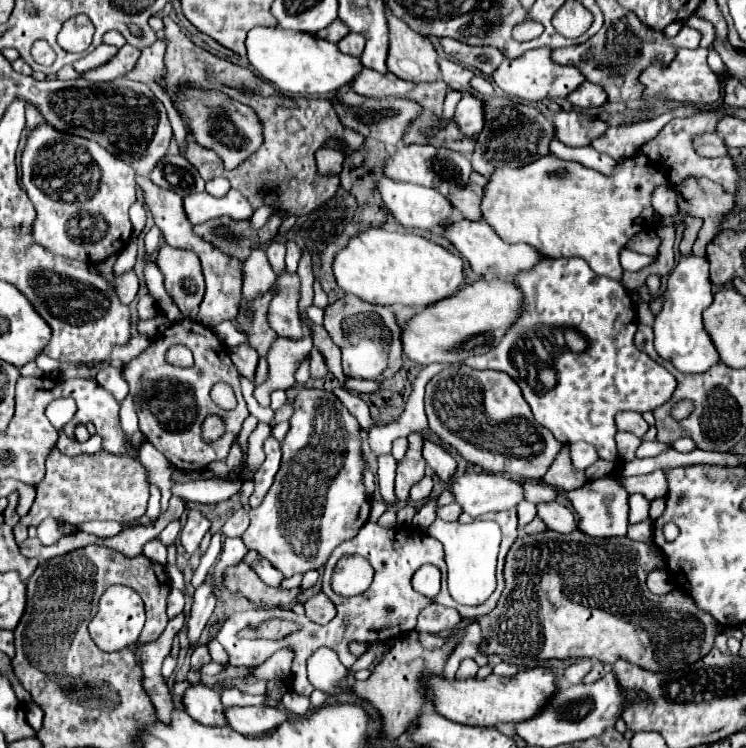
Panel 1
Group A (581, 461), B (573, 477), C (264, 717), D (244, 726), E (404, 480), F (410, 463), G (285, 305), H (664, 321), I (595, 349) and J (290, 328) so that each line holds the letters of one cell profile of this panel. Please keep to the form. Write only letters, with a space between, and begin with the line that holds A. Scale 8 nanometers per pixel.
A
B
C D
E F
G J
H
I

